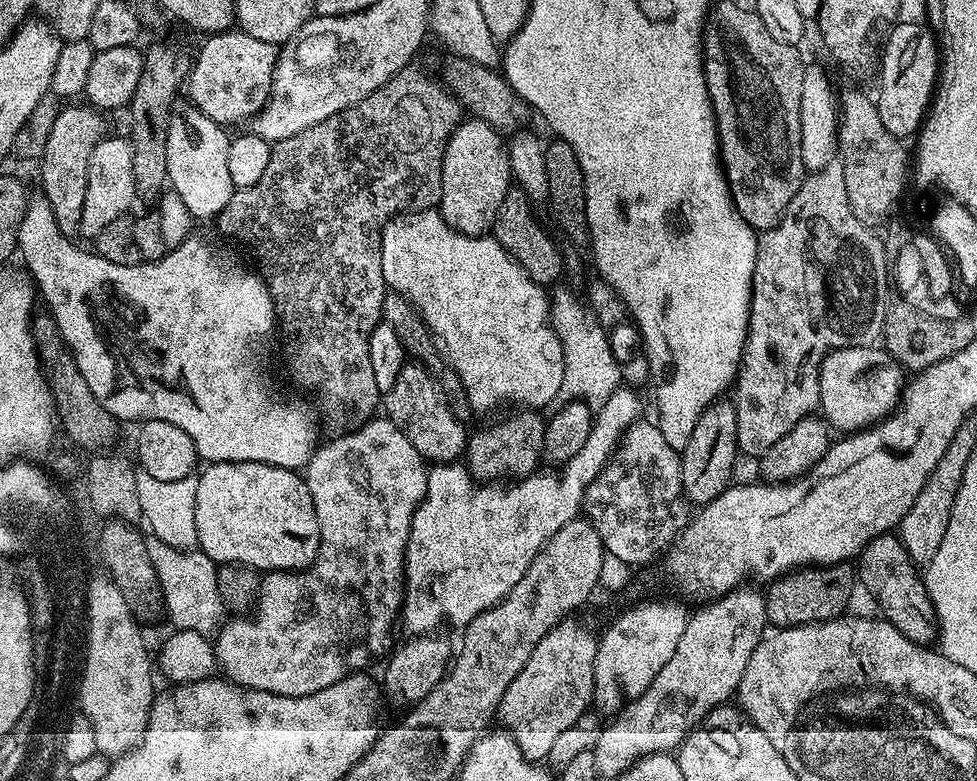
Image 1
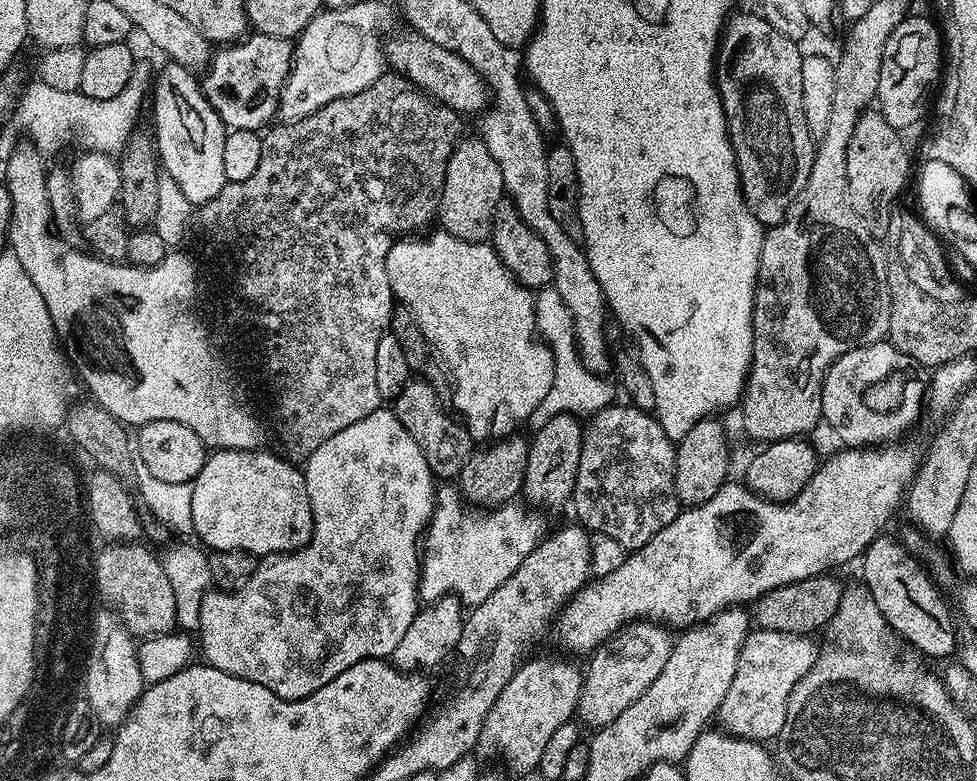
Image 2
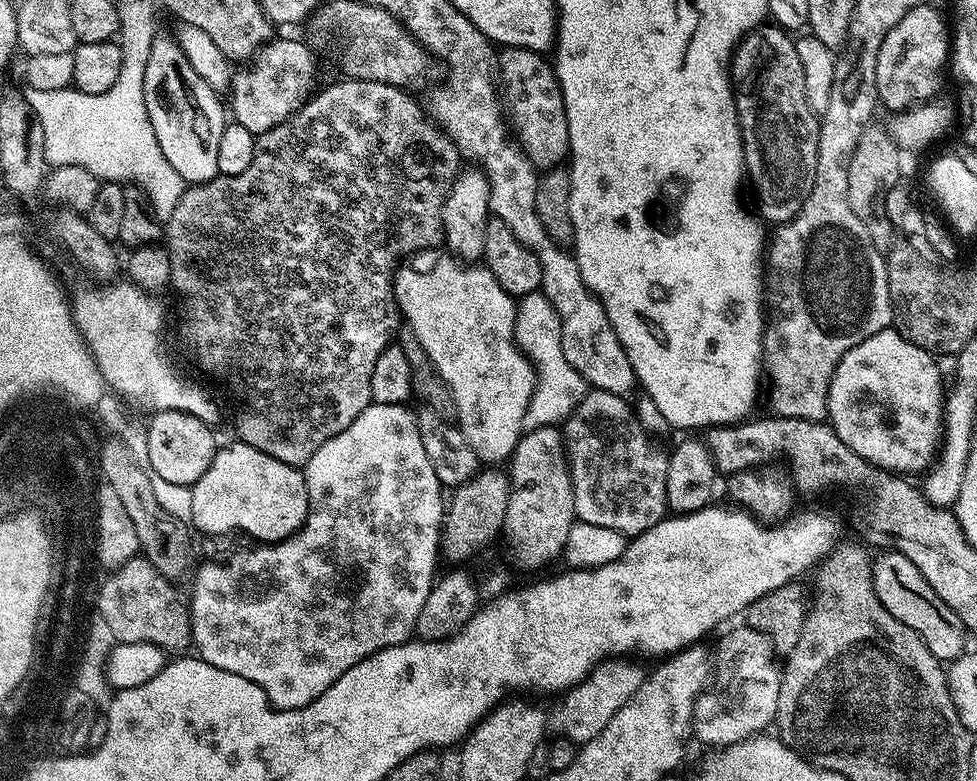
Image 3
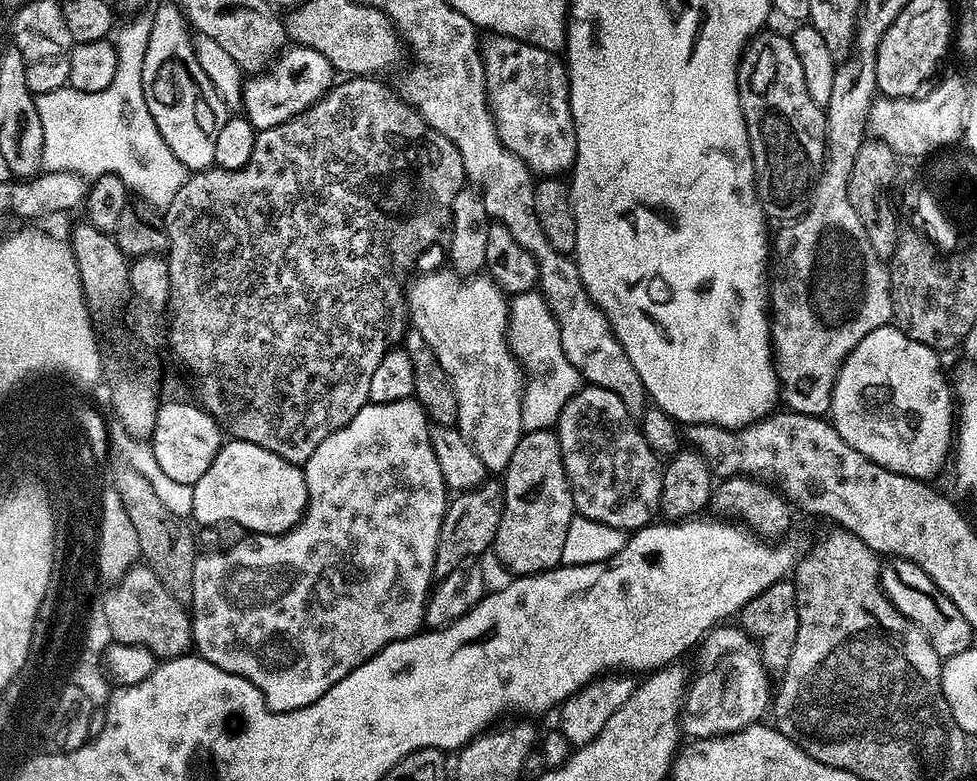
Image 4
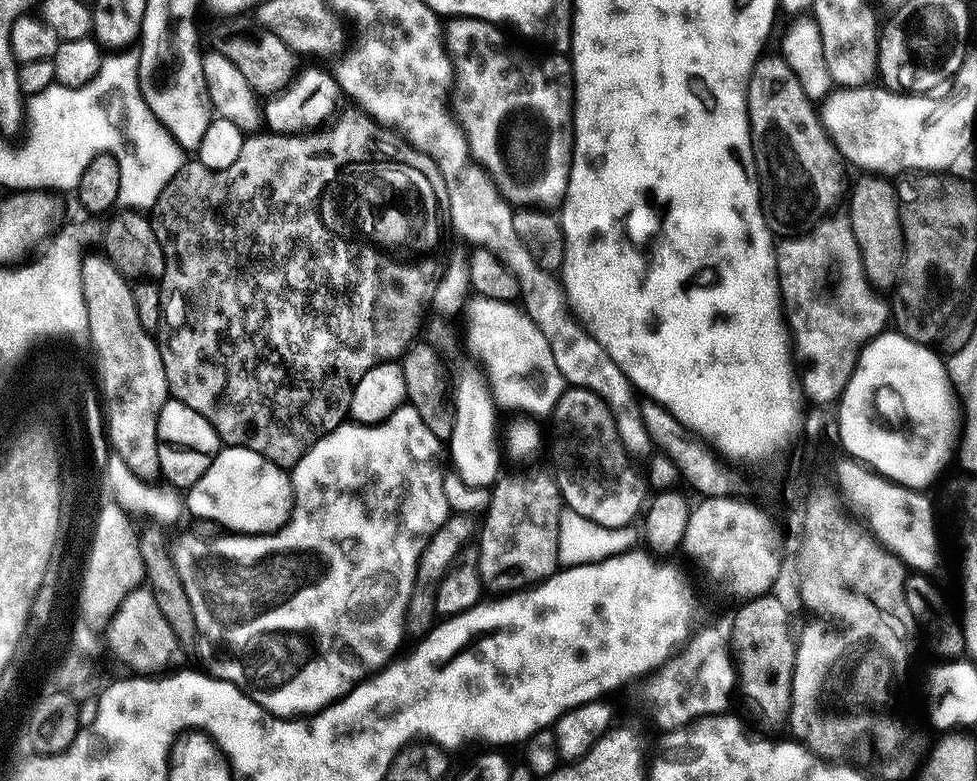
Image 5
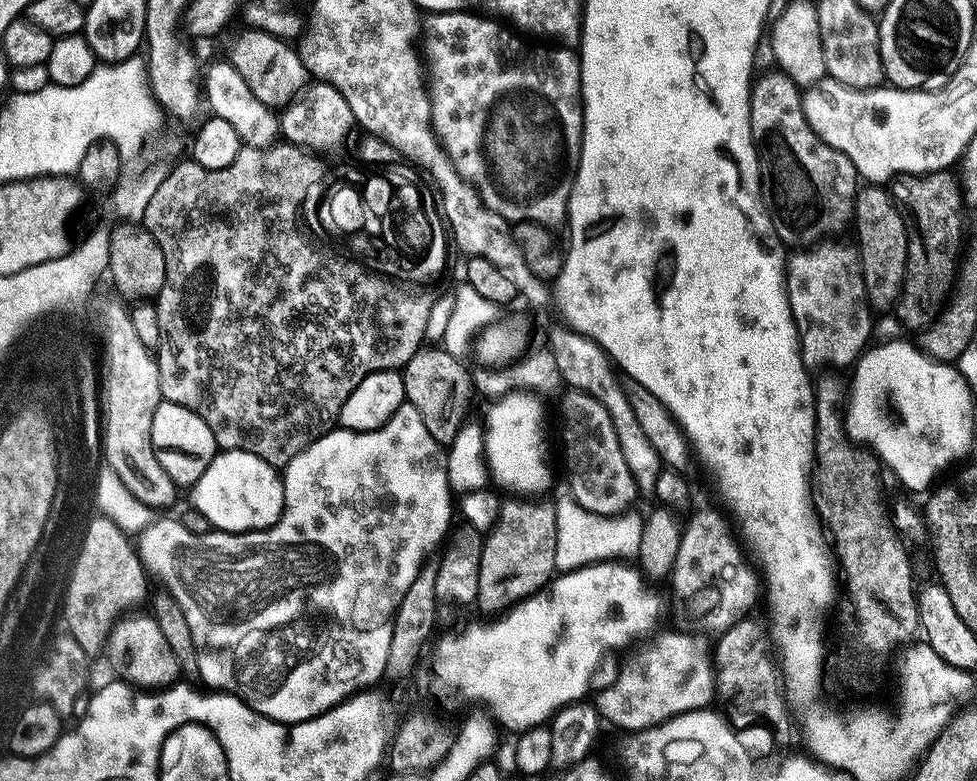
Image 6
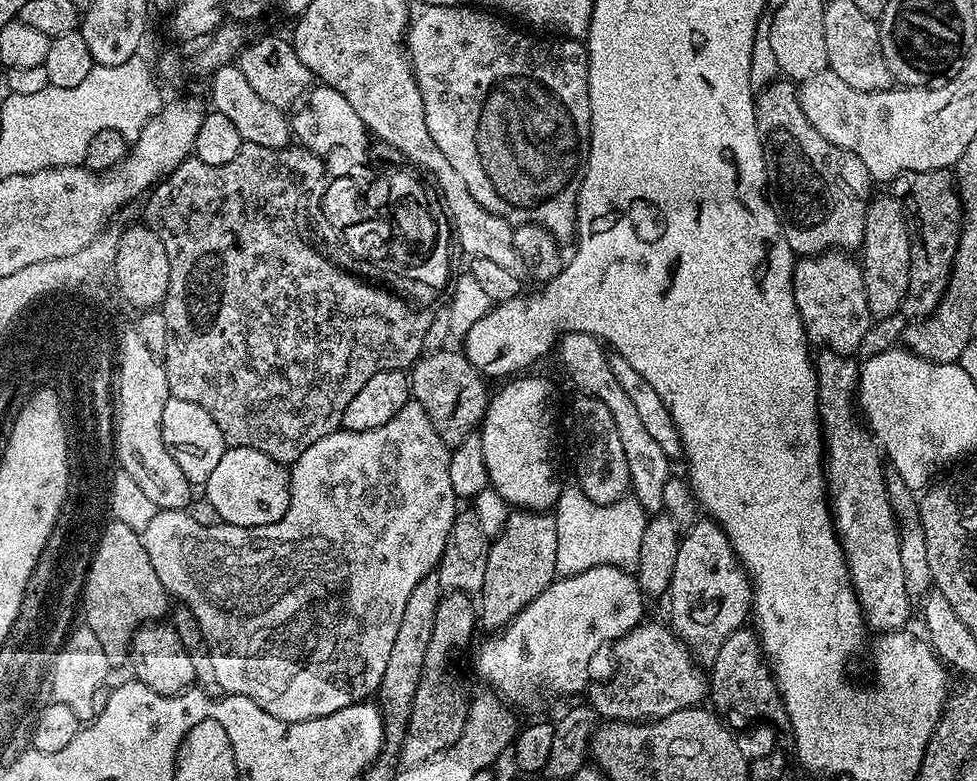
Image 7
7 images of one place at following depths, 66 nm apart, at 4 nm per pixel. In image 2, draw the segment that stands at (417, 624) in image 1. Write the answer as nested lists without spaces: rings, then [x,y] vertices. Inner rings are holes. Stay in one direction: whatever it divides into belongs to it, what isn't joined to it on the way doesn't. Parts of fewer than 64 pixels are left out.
[[[437,487],[436,506],[422,537],[418,591],[421,601],[431,602],[443,596],[457,596],[465,606],[486,602],[486,598],[490,598],[490,594],[494,594],[494,590],[498,590],[498,586],[502,586],[502,582],[506,582],[506,578],[510,578],[510,574],[522,566],[524,559],[546,535],[545,529],[540,529],[539,522],[520,502],[480,510],[477,516],[471,516],[467,510],[459,487]]]

